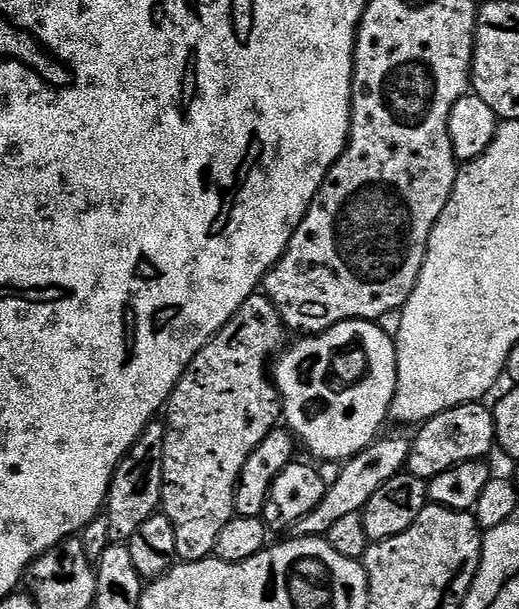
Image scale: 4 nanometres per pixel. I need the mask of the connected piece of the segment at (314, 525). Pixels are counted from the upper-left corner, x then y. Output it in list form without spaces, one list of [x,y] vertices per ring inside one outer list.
[[[384,435],[364,448],[358,456],[349,457],[347,461],[343,462],[338,475],[338,483],[329,485],[328,494],[324,496],[322,503],[318,503],[318,507],[314,507],[314,511],[310,511],[310,515],[306,515],[294,526],[295,532],[301,537],[326,535],[330,531],[330,527],[334,527],[334,523],[338,523],[338,519],[360,513],[366,507],[366,503],[370,503],[374,491],[378,491],[378,487],[382,487],[382,483],[397,477],[407,466],[411,446],[412,442],[407,436],[404,438]]]

